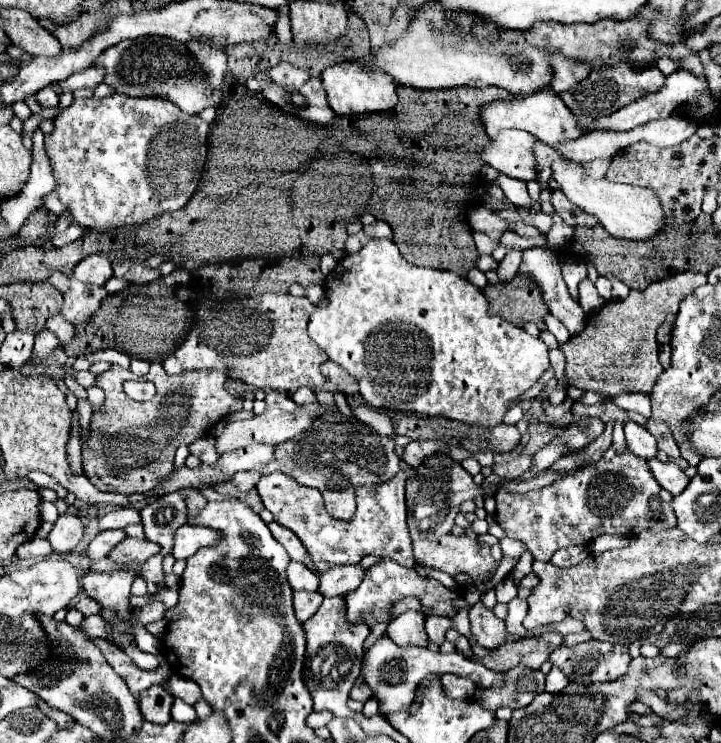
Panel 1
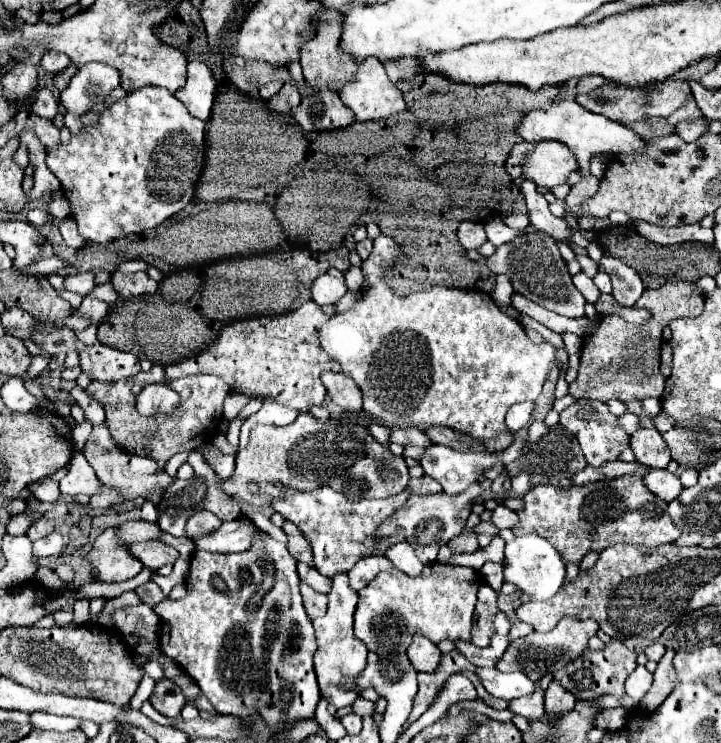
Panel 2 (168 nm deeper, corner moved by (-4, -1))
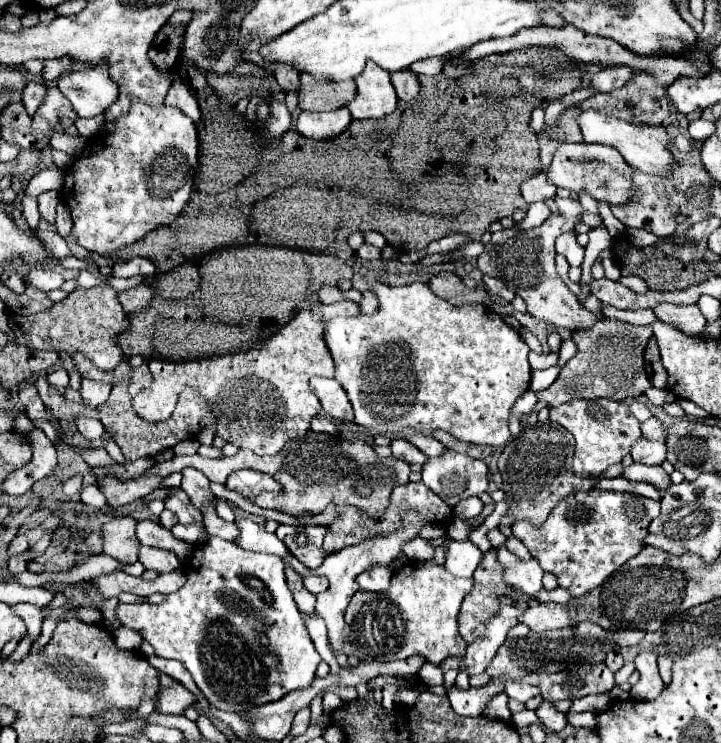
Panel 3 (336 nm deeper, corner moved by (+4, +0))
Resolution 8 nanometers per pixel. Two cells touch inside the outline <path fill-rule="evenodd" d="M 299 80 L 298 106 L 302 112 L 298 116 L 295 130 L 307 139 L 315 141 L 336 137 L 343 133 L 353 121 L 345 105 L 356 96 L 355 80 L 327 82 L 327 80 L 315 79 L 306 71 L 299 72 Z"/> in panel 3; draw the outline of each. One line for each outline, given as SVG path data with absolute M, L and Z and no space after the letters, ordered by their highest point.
M299 72L298 106L303 111L327 112L345 107L356 96L355 80L327 82Z
M346 107L327 112L303 111L298 116L295 130L307 139L320 141L343 133L353 119Z

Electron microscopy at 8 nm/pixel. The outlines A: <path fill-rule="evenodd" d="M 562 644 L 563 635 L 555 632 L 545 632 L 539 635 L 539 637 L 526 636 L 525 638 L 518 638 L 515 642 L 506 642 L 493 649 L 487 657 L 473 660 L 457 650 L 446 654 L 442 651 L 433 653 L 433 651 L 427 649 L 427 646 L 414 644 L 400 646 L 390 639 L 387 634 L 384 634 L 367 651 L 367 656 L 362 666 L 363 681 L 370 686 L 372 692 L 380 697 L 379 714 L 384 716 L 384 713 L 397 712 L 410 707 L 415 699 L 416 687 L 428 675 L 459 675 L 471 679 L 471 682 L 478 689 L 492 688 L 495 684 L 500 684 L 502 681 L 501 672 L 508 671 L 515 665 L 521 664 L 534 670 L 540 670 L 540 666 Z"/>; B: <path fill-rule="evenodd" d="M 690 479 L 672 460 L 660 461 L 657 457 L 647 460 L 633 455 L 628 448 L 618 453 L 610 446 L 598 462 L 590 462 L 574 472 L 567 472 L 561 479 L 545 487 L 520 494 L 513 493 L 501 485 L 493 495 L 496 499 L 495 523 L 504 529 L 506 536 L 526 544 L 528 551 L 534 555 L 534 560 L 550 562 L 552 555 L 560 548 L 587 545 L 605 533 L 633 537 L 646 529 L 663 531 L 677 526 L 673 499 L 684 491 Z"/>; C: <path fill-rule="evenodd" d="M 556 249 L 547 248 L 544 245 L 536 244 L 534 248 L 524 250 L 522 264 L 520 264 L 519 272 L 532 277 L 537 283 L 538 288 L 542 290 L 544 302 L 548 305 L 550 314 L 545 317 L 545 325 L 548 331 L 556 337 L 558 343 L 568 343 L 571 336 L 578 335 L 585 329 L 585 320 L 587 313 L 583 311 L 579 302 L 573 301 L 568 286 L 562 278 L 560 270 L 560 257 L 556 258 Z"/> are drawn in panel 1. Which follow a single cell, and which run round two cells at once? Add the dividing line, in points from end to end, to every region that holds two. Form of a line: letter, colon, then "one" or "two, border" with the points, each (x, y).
A: two, border (478, 659), (484, 666), (500, 672)
B: two, border (647, 460), (648, 468), (655, 480), (673, 496)
C: two, border (550, 314), (553, 314), (571, 335)

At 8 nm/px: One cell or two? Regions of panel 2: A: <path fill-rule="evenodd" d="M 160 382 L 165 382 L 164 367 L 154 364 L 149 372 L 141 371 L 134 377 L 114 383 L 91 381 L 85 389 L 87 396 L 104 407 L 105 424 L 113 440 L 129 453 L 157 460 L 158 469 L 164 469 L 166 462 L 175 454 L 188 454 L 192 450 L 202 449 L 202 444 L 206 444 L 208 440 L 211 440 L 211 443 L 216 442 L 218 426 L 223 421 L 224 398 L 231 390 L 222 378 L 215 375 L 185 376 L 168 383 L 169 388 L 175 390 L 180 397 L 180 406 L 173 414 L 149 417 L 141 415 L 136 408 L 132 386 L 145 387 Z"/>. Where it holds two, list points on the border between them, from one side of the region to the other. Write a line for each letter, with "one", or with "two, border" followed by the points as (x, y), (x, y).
A: one

